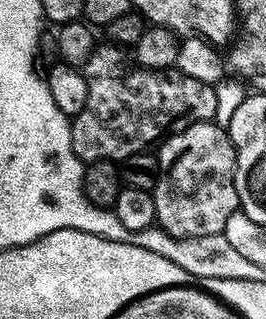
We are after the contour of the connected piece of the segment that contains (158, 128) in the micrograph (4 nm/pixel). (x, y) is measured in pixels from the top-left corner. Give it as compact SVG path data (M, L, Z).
M95 47L90 61L80 69L86 77L88 102L70 125L70 145L79 160L86 164L97 160L121 162L132 154L147 151L173 131L184 130L200 120L214 120L214 85L196 82L177 70L149 72L132 67L131 61L122 57L123 49L105 47Z

